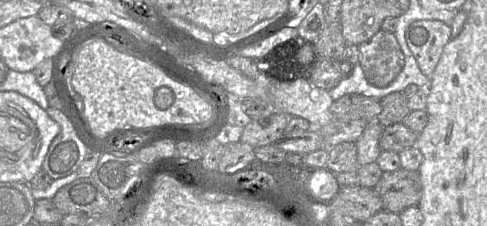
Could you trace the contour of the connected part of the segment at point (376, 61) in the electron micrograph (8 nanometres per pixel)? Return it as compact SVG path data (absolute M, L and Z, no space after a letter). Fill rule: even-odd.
M379 30L370 40L360 44L360 65L367 81L375 87L388 86L401 72L405 57L400 45L392 32Z

